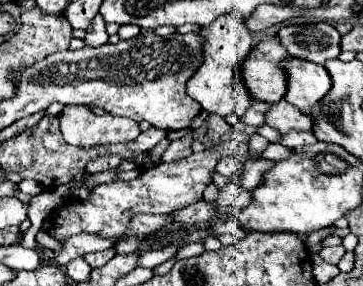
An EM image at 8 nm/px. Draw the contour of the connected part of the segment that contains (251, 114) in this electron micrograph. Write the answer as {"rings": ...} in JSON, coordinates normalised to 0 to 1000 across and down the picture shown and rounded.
{"rings":[[[694,357],[683,371],[683,385],[672,392],[672,406],[623,406],[623,420],[634,434],[667,427],[667,434],[683,434],[683,441],[722,441],[738,378],[744,378],[744,364],[733,364],[733,357]]]}

